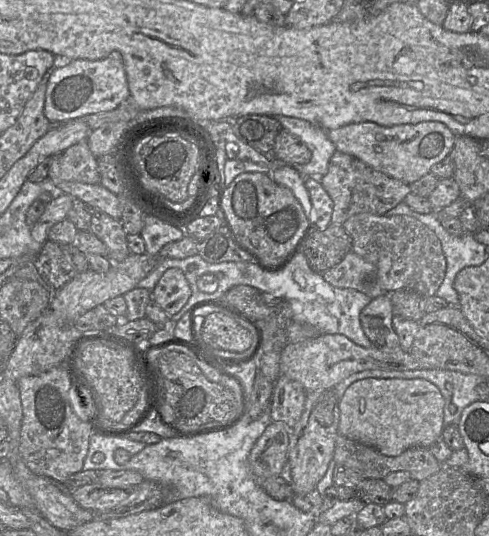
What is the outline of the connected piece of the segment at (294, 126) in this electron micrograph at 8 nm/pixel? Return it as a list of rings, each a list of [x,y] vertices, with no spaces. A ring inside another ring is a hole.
[[[288,116],[273,117],[279,121],[282,129],[298,137],[311,151],[309,162],[297,165],[296,170],[305,178],[323,177],[327,173],[331,156],[336,151],[334,144],[327,136],[327,131],[303,119]]]

